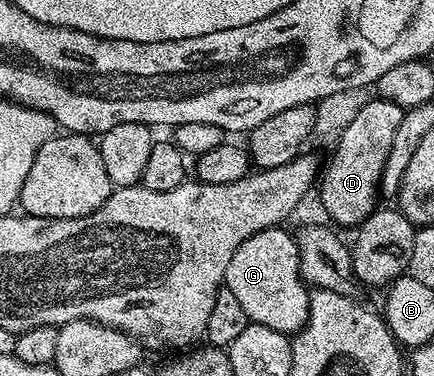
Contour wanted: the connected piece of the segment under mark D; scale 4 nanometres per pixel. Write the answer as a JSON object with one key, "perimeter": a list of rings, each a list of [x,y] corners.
{"perimeter":[[[371,97],[353,118],[353,121],[347,125],[341,133],[340,139],[335,143],[334,149],[336,150],[324,177],[322,174],[317,195],[319,191],[321,205],[324,211],[337,223],[336,226],[352,225],[352,227],[357,227],[371,215],[372,211],[376,210],[377,202],[375,203],[375,198],[380,198],[381,195],[379,189],[381,173],[385,169],[385,160],[389,158],[389,149],[393,149],[393,136],[397,134],[404,113],[404,108],[396,100],[395,103],[391,99]]]}

